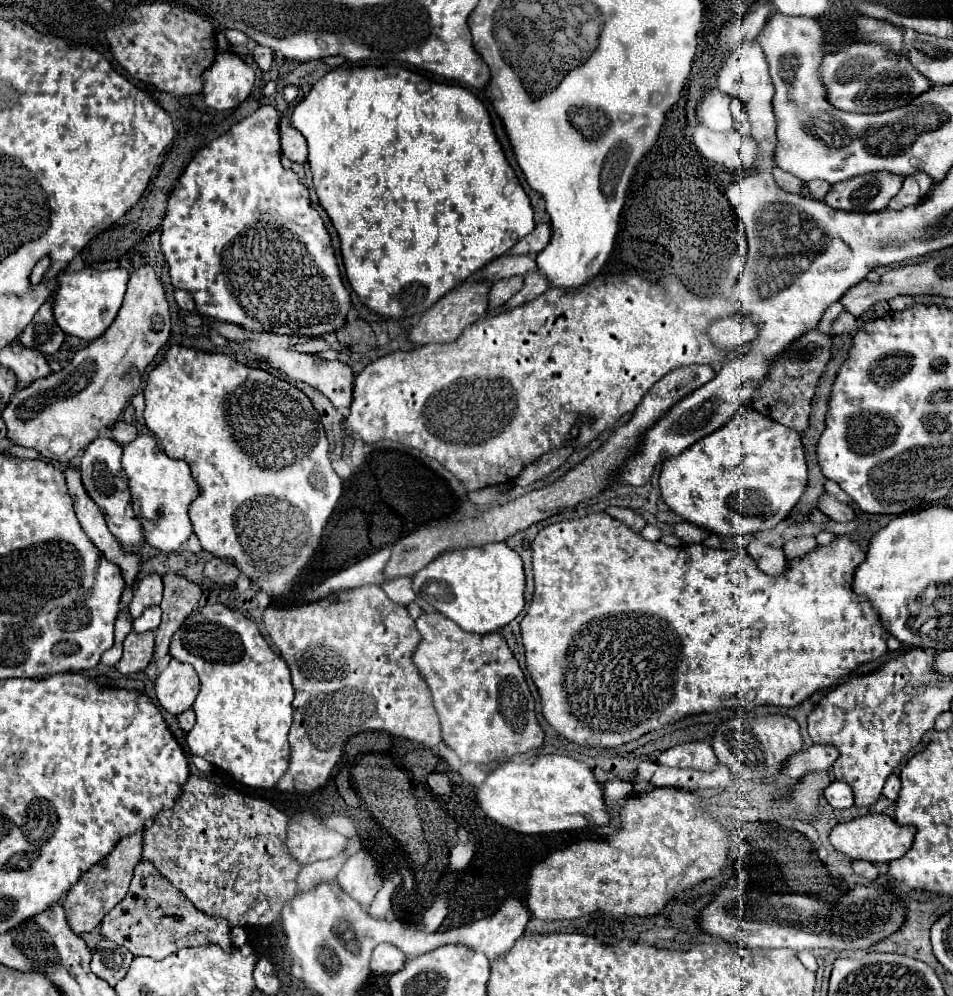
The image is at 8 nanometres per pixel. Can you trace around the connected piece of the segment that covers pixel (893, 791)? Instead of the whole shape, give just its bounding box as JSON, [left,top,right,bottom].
[882,774,900,801]

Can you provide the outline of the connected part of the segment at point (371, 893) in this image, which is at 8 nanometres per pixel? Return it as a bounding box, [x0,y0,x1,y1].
[338,849,382,909]

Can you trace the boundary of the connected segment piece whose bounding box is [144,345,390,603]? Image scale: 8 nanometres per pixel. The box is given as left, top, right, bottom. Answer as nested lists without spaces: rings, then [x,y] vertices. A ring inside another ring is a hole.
[[[172,345],[166,359],[156,365],[144,387],[146,427],[160,439],[166,453],[188,461],[200,493],[190,505],[190,521],[204,551],[230,559],[254,585],[270,597],[292,597],[300,603],[320,601],[334,591],[348,591],[368,583],[382,583],[382,569],[390,559],[390,547],[328,575],[320,583],[306,583],[304,575],[320,551],[326,525],[342,495],[342,479],[332,469],[328,441],[320,415],[310,399],[284,379],[250,369],[222,353],[202,353]]]

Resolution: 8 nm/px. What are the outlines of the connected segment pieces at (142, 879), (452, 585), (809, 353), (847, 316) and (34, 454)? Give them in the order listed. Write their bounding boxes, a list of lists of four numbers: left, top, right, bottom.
[[100,863,230,959],[412,543,524,633],[752,329,832,433],[832,311,856,335],[4,446,41,459]]

